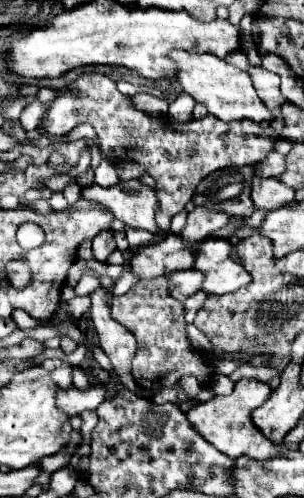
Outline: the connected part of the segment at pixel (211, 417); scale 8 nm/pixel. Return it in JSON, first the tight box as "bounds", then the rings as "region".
{"bounds":[185,380,287,460],"region":[[[239,380],[229,396],[215,396],[207,402],[201,402],[201,404],[189,408],[185,412],[185,416],[191,422],[191,426],[225,456],[229,456],[233,460],[239,456],[249,456],[253,460],[267,460],[267,458],[277,456],[281,450],[287,450],[283,444],[271,446],[271,442],[253,426],[253,422],[249,418],[249,412],[253,408],[261,406],[261,402],[265,402],[265,398],[269,398],[269,394],[271,394],[269,384],[263,384],[257,380]]]}

